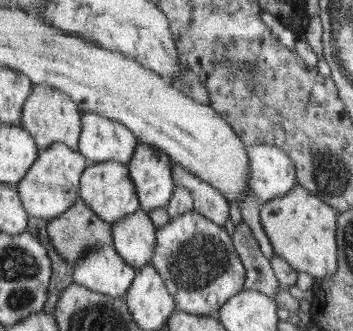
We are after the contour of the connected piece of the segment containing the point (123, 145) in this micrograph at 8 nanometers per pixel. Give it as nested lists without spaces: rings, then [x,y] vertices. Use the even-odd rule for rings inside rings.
[[[84,113],[80,151],[91,164],[104,161],[129,164],[139,143],[134,131],[125,124],[99,113]]]

